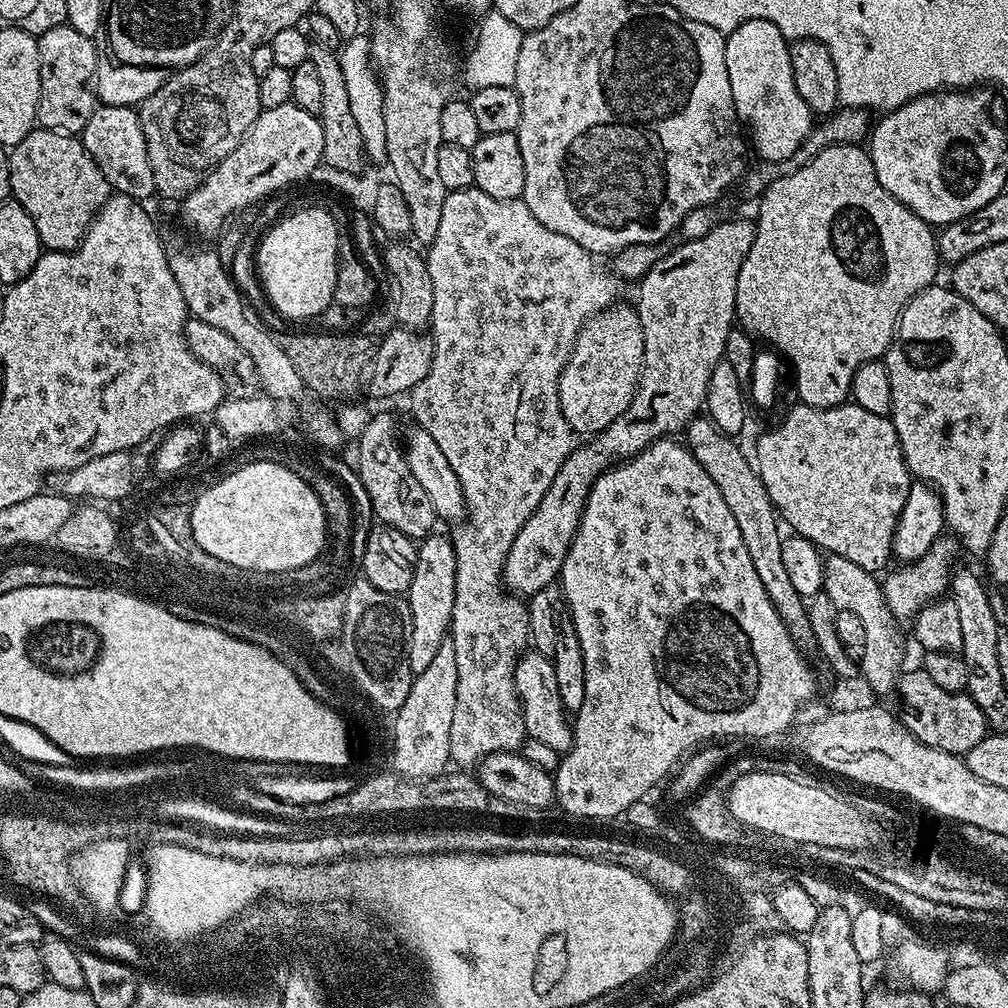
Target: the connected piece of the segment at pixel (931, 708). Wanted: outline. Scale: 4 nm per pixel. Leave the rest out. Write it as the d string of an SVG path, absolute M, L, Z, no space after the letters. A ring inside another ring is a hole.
M916 666L913 672L907 672L898 680L899 711L902 713L904 725L910 730L910 734L914 734L914 738L918 738L918 742L934 750L963 757L989 735L990 725L983 710L967 692L942 690L942 686L936 685L923 667Z

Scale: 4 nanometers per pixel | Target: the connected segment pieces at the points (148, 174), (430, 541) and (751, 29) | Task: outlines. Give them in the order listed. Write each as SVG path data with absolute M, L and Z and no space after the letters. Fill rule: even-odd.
M100 104L90 114L82 133L84 149L94 158L98 170L106 178L113 193L148 202L157 195L154 186L154 170L150 166L150 154L146 148L146 134L142 128L139 111L132 106Z
M429 534L419 541L416 549L416 565L414 578L410 578L410 586L406 593L408 609L412 623L408 629L408 661L413 674L426 670L436 651L442 647L452 627L452 611L454 610L454 578L456 563L454 562L454 546L447 535Z
M747 20L724 37L726 74L730 77L736 117L764 162L789 160L814 127L814 113L802 102L798 86L794 86L789 43L782 30L769 20Z

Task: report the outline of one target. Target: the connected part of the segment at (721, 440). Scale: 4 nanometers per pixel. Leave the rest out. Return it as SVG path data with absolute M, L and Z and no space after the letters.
M701 414L689 422L687 436L686 447L692 451L702 470L714 478L714 486L722 490L722 498L726 498L726 506L730 506L734 522L738 522L742 542L746 542L746 550L750 550L750 562L754 562L754 570L758 578L762 578L762 586L766 586L766 594L770 594L770 602L774 602L790 638L797 642L812 642L815 636L808 617L808 604L805 597L794 590L794 582L790 582L790 574L786 574L786 565L782 563L782 524L753 461L749 457L747 460L743 450L736 445L737 441L718 430L718 426L714 426L707 415Z

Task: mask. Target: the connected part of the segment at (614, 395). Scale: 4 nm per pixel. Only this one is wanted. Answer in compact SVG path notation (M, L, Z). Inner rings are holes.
M623 302L617 303L611 308L605 308L603 312L599 312L592 319L584 323L584 329L578 334L578 338L572 347L570 358L566 362L564 369L560 371L560 381L558 382L558 394L560 395L560 405L562 406L562 414L566 418L566 422L572 427L573 433L588 432L584 434L595 434L606 430L606 426L610 426L610 422L614 422L614 418L618 418L630 406L630 402L636 393L636 385L640 382L640 368L644 365L644 343L642 342L642 322L635 307L628 308Z

